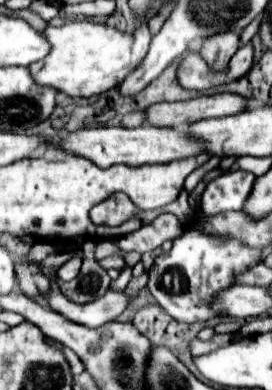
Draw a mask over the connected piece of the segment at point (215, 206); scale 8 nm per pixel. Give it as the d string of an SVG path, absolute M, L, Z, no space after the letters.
M232 170L222 178L216 178L206 186L200 198L200 212L202 216L210 218L220 212L242 210L244 202L248 200L256 176L244 170Z

